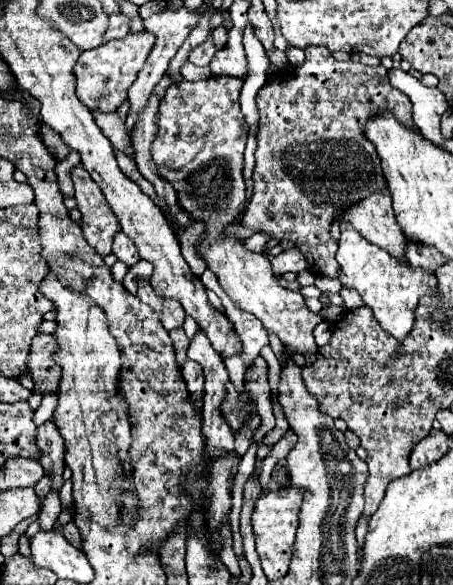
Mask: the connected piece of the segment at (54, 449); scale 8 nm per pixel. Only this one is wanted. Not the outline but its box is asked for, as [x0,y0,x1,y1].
[37,421,65,489]

